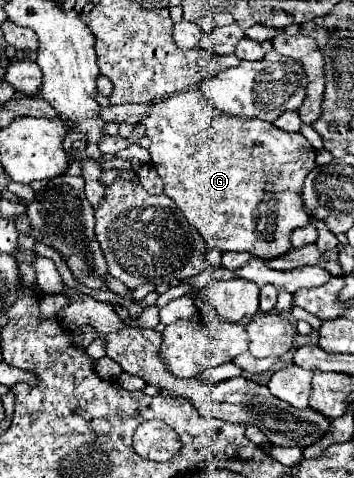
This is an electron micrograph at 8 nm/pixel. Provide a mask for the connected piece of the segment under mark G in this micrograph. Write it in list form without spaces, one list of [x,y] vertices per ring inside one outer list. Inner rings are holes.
[[[197,88],[153,102],[151,110],[137,124],[145,126],[145,136],[151,140],[151,166],[161,176],[165,194],[175,200],[187,222],[201,232],[207,246],[223,252],[249,252],[261,260],[281,258],[293,248],[291,232],[311,222],[301,194],[305,176],[315,168],[315,150],[303,134],[281,132],[273,124],[257,118],[229,118],[213,110]]]

